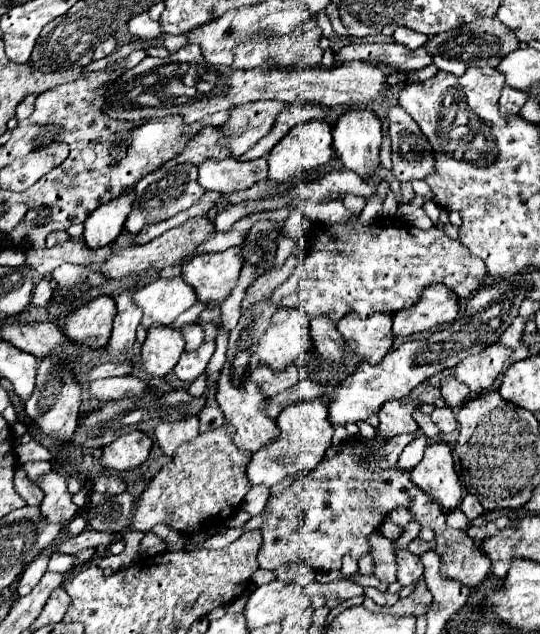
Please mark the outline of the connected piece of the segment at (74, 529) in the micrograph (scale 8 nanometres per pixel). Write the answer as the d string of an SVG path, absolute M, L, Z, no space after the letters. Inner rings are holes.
M83 515L76 516L69 524L66 526L65 530L70 535L77 535L83 532L87 527L87 519Z

